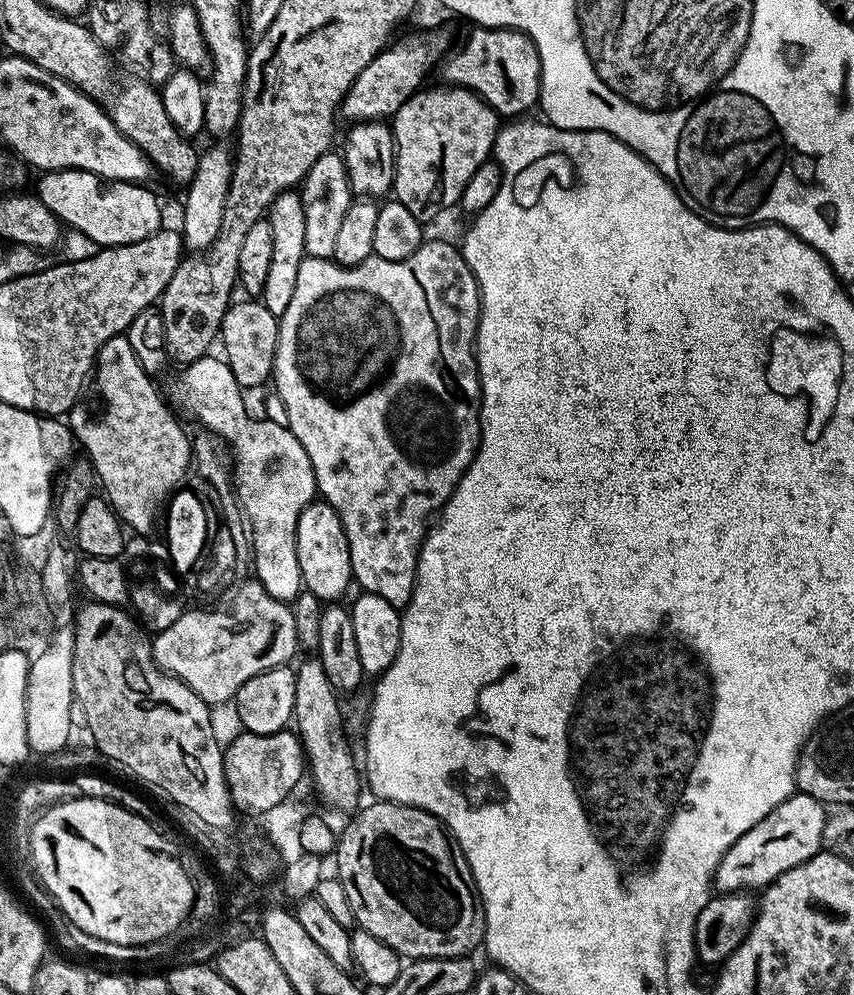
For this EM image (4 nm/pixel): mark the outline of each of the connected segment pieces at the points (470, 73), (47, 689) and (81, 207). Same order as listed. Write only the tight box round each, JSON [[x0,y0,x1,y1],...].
[[443,28,540,118],[26,627,74,758],[40,168,162,246]]

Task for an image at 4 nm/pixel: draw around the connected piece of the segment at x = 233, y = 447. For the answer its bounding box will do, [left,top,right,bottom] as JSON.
[166,362,317,602]

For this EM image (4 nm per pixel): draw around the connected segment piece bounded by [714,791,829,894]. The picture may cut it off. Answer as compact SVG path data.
M797 791L787 796L784 801L766 818L762 818L726 854L721 858L716 867L714 884L721 893L739 892L747 893L748 888L763 890L781 876L786 870L794 870L802 862L806 862L811 856L821 851L825 843L824 827L828 821L829 813L825 805L813 796Z

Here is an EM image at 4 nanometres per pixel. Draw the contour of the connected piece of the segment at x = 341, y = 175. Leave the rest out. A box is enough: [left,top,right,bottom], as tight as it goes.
[298,150,354,260]

